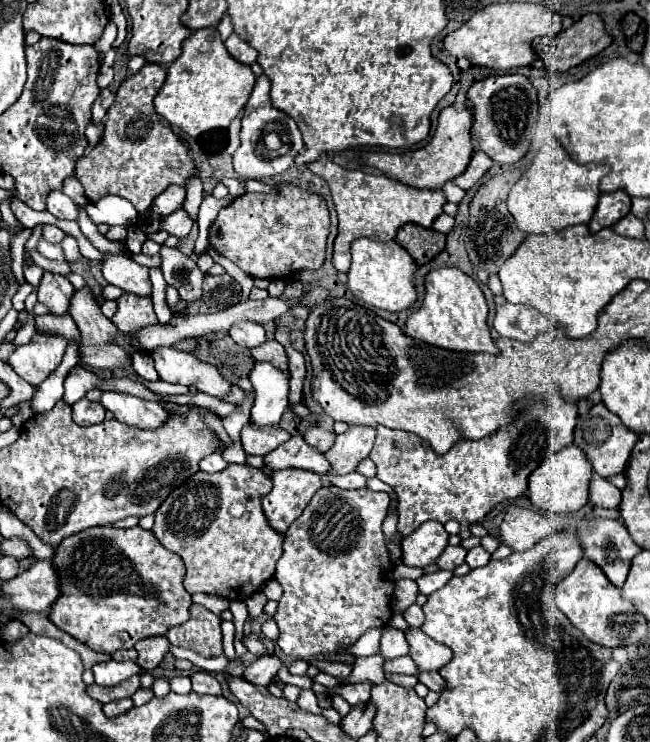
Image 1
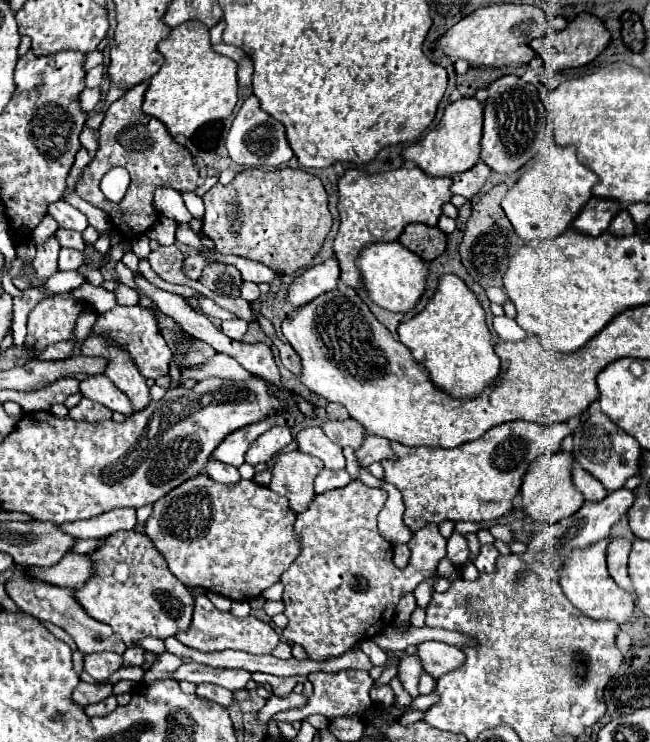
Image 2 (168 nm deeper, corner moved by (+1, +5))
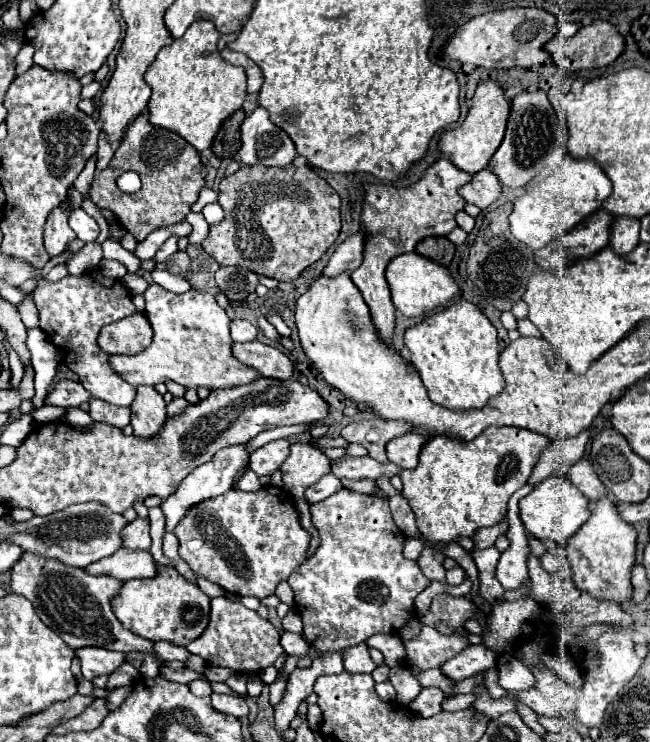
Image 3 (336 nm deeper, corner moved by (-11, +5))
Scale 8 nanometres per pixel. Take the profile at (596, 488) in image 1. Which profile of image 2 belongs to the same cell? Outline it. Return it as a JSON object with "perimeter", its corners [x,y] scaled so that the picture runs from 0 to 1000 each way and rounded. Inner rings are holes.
{"perimeter":[[[883,625],[880,631],[880,650],[905,677],[920,677],[935,666],[932,658],[914,642],[905,642],[905,636],[898,636],[898,631],[892,631],[889,625]]]}

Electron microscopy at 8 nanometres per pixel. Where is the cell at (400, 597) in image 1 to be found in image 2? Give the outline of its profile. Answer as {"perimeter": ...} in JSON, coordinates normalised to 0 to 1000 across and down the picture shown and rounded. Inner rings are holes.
{"perimeter":[[[615,733],[606,739],[606,760],[615,765],[615,763],[625,763],[631,755],[631,739],[628,733]]]}

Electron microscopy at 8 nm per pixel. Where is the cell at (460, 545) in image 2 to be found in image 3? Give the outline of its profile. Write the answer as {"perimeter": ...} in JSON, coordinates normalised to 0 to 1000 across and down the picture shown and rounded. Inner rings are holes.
{"perimeter":[[[775,698],[772,704],[766,704],[763,709],[754,709],[754,712],[738,712],[738,714],[732,717],[732,722],[726,722],[726,728],[729,728],[729,739],[726,739],[726,744],[760,736],[763,725],[766,725],[769,720],[778,720],[778,714],[782,714],[782,704],[778,704],[778,698]]]}

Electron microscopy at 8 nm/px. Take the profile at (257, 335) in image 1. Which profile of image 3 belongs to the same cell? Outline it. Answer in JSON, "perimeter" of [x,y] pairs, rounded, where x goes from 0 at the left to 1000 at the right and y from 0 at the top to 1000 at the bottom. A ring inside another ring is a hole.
{"perimeter":[[[357,431],[354,447],[357,447],[360,461],[385,461],[385,458],[394,458],[397,442],[391,437],[385,437],[382,431]]]}

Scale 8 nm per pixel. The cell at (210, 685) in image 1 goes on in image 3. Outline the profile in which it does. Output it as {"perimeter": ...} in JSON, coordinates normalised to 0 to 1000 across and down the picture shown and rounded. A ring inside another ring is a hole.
{"perimeter":[[[326,935],[326,951],[345,962],[357,962],[363,968],[372,968],[382,962],[382,951],[372,941],[351,938],[351,935]]]}

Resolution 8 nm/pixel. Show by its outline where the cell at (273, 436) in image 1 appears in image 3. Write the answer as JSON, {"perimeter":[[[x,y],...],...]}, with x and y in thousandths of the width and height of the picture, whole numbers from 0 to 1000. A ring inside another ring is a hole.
{"perimeter":[[[434,590],[434,593],[422,593],[415,598],[406,598],[400,604],[394,604],[388,612],[385,612],[385,631],[397,639],[397,642],[406,642],[406,639],[418,639],[425,636],[434,623],[443,617],[443,609],[446,609],[446,593]]]}

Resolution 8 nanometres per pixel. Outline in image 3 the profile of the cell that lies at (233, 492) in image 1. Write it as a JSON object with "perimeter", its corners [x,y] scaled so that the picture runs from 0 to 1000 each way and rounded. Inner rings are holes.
{"perimeter":[[[422,655],[400,658],[394,663],[372,663],[357,658],[348,666],[308,677],[302,679],[302,685],[292,685],[286,690],[283,701],[277,701],[277,706],[268,712],[268,720],[277,728],[277,749],[295,763],[302,774],[335,787],[348,798],[366,803],[394,803],[400,809],[418,803],[425,790],[431,784],[440,784],[443,776],[468,760],[480,730],[477,717],[462,706],[452,677],[440,674],[431,658]]]}

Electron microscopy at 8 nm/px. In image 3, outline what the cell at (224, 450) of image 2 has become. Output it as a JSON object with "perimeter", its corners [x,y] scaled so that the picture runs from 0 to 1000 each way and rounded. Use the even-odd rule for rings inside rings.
{"perimeter":[[[363,598],[357,604],[345,604],[338,609],[332,609],[332,615],[311,625],[308,631],[302,631],[289,647],[283,647],[283,652],[277,652],[277,658],[258,668],[255,674],[249,674],[249,687],[255,693],[255,717],[265,717],[268,709],[280,701],[280,695],[286,693],[286,687],[311,674],[320,674],[320,671],[329,671],[329,668],[338,668],[345,663],[351,663],[360,652],[360,644],[363,639],[382,628],[382,620],[385,620],[385,606],[382,606],[382,598]]]}

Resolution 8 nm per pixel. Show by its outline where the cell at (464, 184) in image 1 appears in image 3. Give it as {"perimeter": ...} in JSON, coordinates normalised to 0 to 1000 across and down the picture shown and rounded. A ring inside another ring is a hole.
{"perimeter":[[[748,226],[732,232],[726,243],[705,256],[705,261],[717,272],[726,272],[745,283],[769,264],[769,243],[763,243],[763,235]]]}

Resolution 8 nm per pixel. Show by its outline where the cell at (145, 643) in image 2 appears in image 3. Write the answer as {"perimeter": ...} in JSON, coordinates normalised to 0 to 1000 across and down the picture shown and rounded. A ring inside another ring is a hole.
{"perimeter":[[[123,873],[117,876],[117,884],[126,889],[126,908],[132,916],[145,916],[148,911],[169,911],[185,895],[191,895],[194,881],[175,879],[163,873]]]}

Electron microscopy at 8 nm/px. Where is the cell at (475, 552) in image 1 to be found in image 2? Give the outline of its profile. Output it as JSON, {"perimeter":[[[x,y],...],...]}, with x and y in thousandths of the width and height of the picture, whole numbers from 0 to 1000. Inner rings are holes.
{"perimeter":[[[748,733],[738,739],[738,747],[735,752],[729,755],[729,763],[738,768],[738,771],[760,771],[763,768],[763,755],[766,755],[766,741],[757,736],[757,733]]]}

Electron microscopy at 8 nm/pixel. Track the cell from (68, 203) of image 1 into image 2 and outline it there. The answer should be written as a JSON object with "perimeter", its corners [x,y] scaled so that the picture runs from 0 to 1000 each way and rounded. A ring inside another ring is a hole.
{"perimeter":[[[89,270],[89,272],[77,275],[74,288],[83,291],[83,296],[92,302],[92,307],[126,313],[135,305],[132,291],[123,283],[117,283],[114,278],[108,278],[105,272],[98,272],[98,270]]]}

